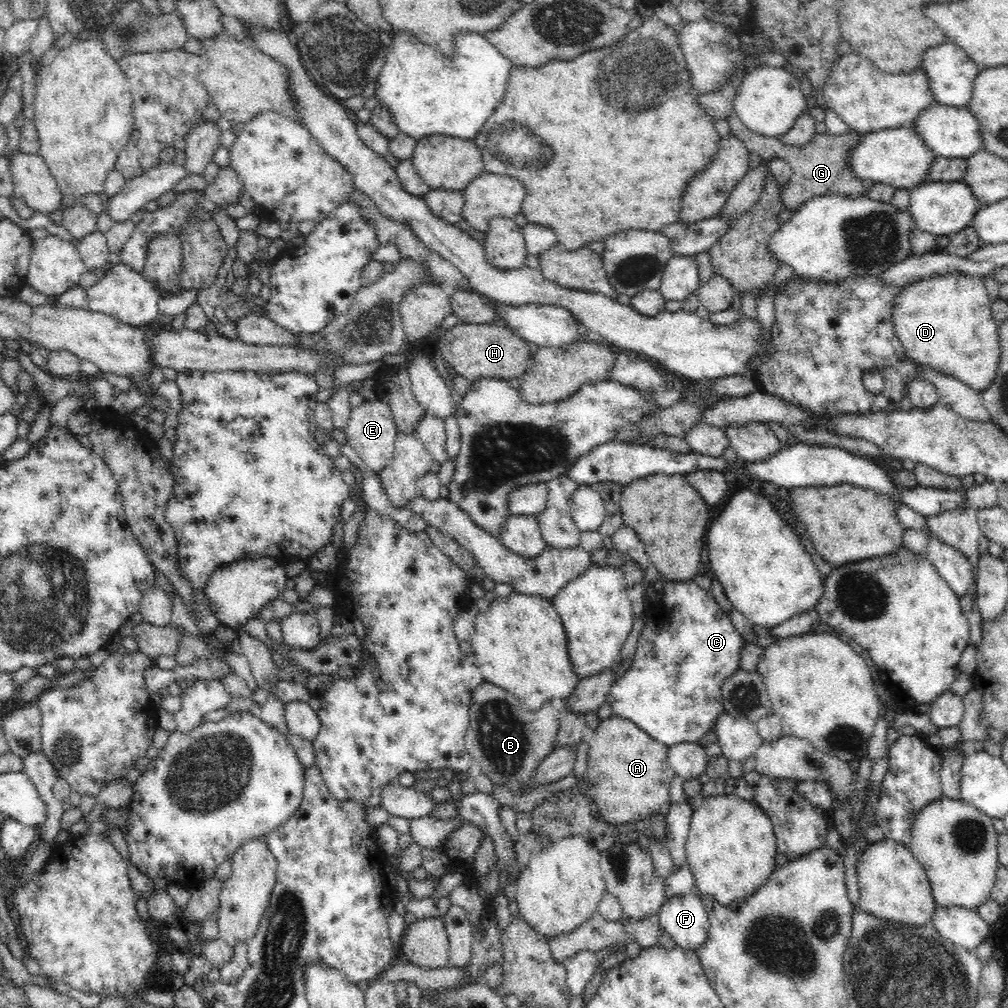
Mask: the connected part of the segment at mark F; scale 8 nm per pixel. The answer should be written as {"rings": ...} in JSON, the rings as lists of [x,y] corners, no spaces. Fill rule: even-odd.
{"rings":[[[698,892],[669,898],[658,909],[661,930],[674,939],[677,947],[686,951],[700,950],[708,938],[708,915]]]}

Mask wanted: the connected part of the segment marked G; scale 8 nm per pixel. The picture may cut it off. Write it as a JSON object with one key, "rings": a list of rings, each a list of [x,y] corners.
{"rings":[[[730,114],[726,122],[730,132],[742,139],[749,152],[756,152],[762,160],[769,161],[772,157],[785,160],[791,166],[790,180],[781,186],[780,196],[784,210],[796,211],[804,202],[811,198],[839,194],[840,196],[860,196],[875,183],[854,176],[849,167],[849,152],[857,145],[860,132],[850,130],[841,135],[815,134],[804,146],[788,146],[777,138],[767,137],[748,130],[746,125]]]}

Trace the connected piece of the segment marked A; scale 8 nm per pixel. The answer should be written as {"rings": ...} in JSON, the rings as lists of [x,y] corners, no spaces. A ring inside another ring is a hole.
{"rings":[[[612,714],[601,720],[595,729],[594,737],[590,740],[587,752],[588,770],[584,774],[584,782],[588,784],[588,794],[598,804],[600,816],[613,825],[640,822],[656,812],[660,806],[669,802],[669,790],[675,772],[669,767],[667,756],[668,747],[648,736],[633,722]]]}

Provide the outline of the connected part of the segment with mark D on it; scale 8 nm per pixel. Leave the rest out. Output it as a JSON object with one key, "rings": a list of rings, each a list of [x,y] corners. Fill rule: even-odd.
{"rings":[[[950,273],[940,276],[933,276],[930,278],[923,278],[918,282],[904,285],[901,288],[901,293],[895,298],[895,301],[893,302],[893,327],[896,336],[902,343],[903,349],[906,351],[907,356],[916,363],[920,365],[926,365],[932,370],[938,371],[939,373],[951,375],[954,378],[964,382],[964,384],[967,384],[971,389],[982,392],[992,382],[994,375],[997,373],[1001,353],[1001,350],[999,349],[999,338],[997,335],[999,323],[993,319],[993,315],[991,314],[991,302],[992,300],[989,298],[989,294],[987,293],[984,281],[981,277],[972,277],[966,274]]]}

